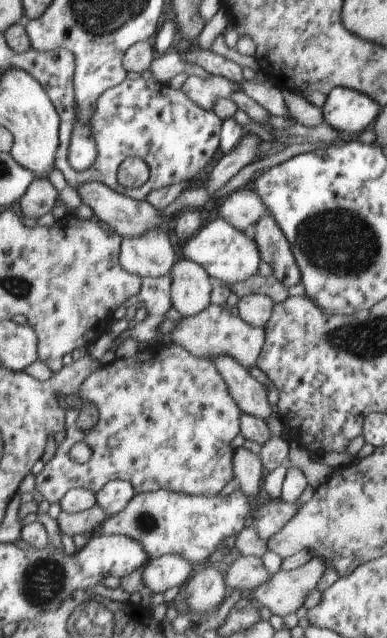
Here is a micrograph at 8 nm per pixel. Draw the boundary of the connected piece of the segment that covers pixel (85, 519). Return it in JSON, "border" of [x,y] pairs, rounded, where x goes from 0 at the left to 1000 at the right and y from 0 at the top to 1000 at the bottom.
{"border":[[[248,790],[240,796],[207,804],[160,801],[147,817],[155,831],[189,843],[196,837],[227,840],[248,824],[264,823],[279,812],[274,803]]]}

